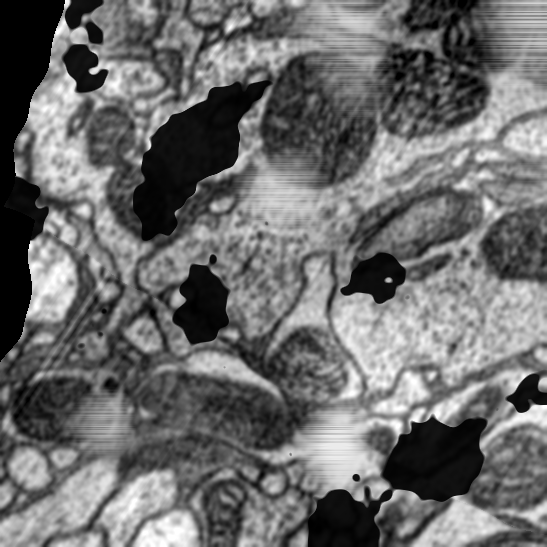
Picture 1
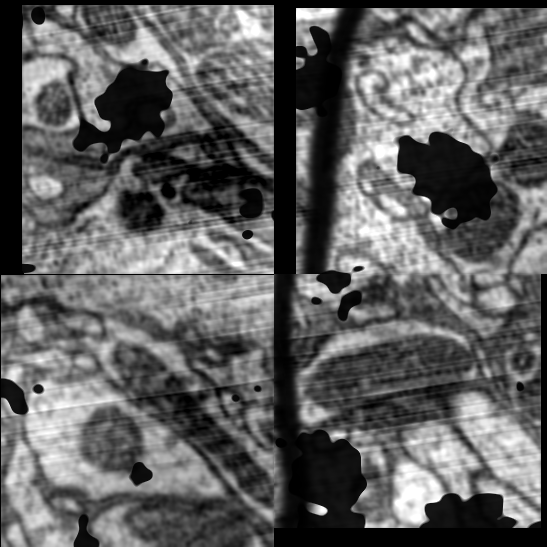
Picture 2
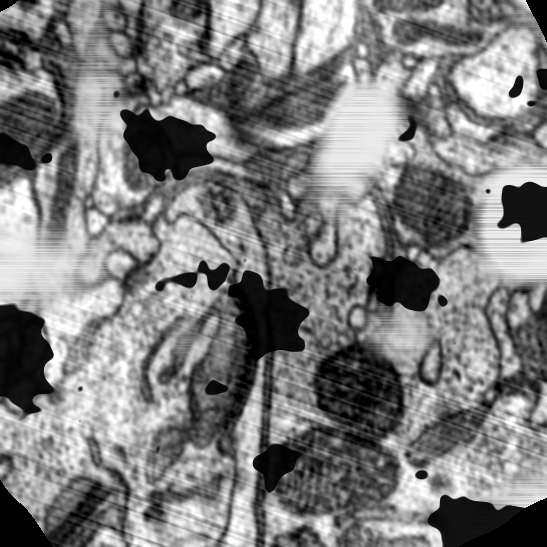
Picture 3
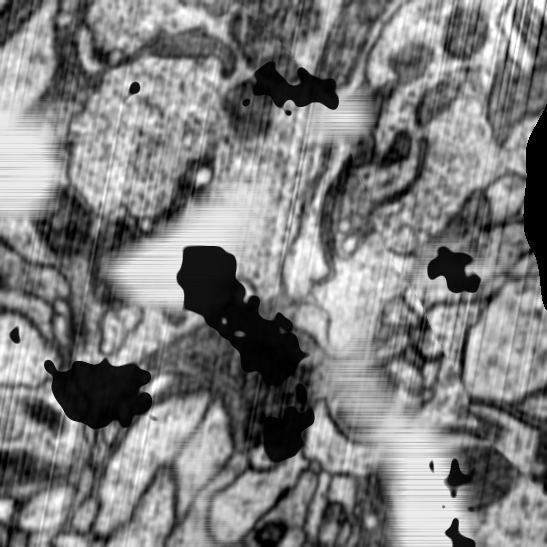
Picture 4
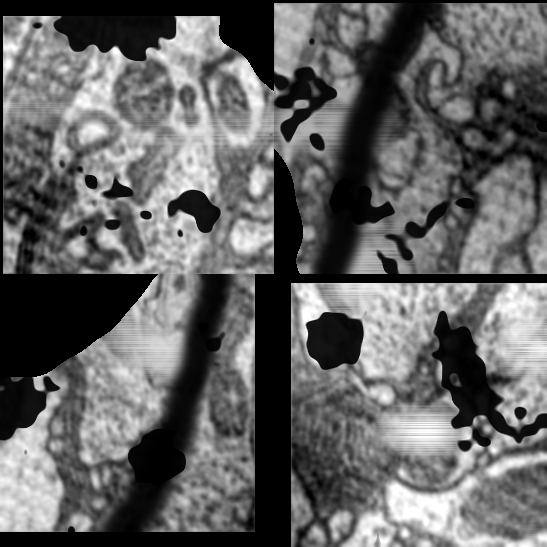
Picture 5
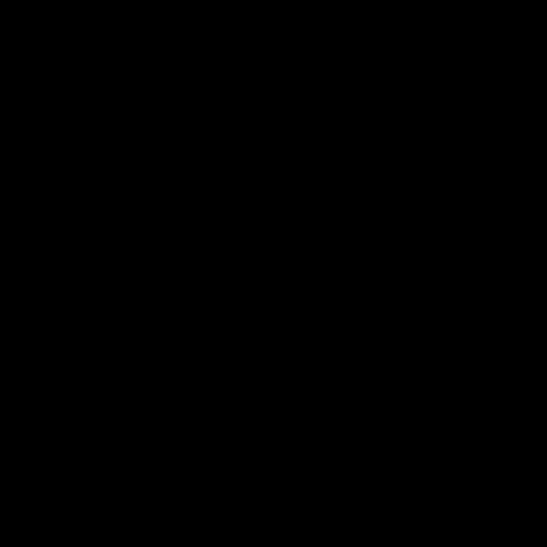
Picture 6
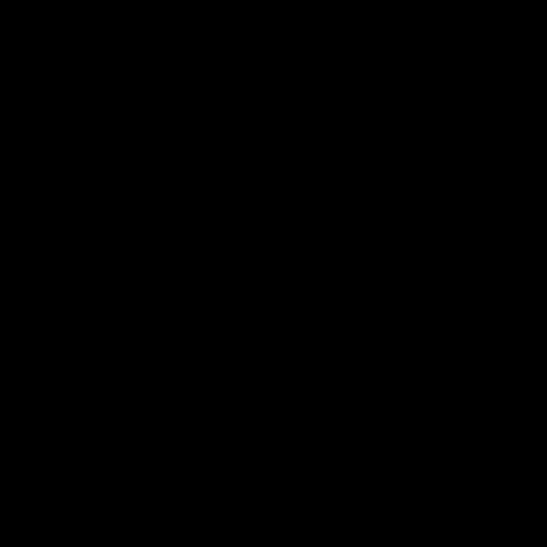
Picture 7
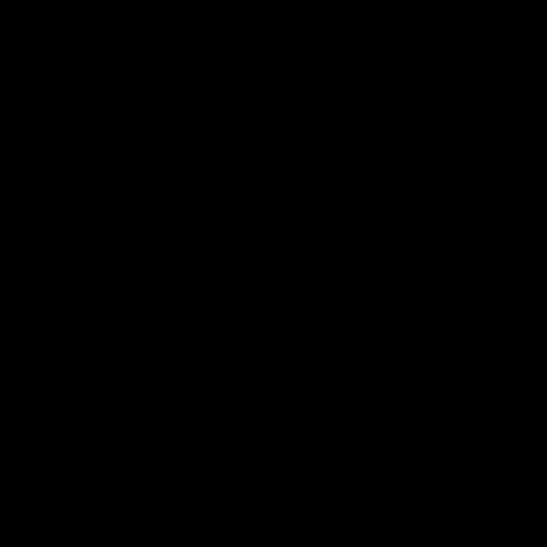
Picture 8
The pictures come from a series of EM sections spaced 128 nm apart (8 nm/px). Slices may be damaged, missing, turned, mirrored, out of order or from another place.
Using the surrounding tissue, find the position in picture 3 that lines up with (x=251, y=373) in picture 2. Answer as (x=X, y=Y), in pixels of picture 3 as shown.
(x=132, y=239)

